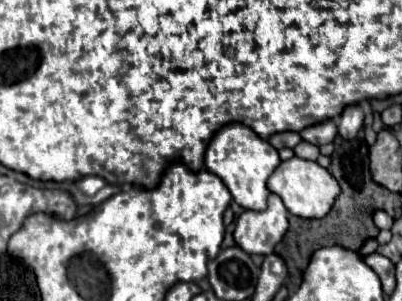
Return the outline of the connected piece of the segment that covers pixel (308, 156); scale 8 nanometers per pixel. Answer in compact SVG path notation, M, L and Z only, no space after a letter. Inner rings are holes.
M300 142L296 148L294 148L294 154L298 158L304 158L304 160L316 160L320 156L320 150L318 146L314 144L308 144L308 142Z

